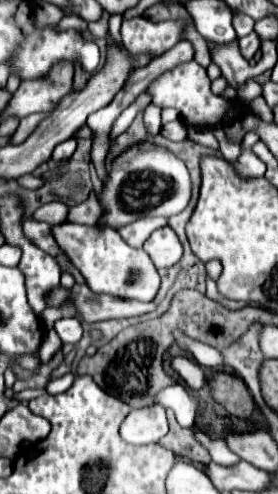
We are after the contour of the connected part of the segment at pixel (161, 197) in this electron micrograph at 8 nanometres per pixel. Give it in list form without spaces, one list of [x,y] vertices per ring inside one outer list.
[[[150,141],[134,145],[114,159],[108,183],[102,189],[100,203],[104,203],[104,227],[118,229],[138,217],[172,217],[188,205],[190,189],[188,169],[174,153]]]

